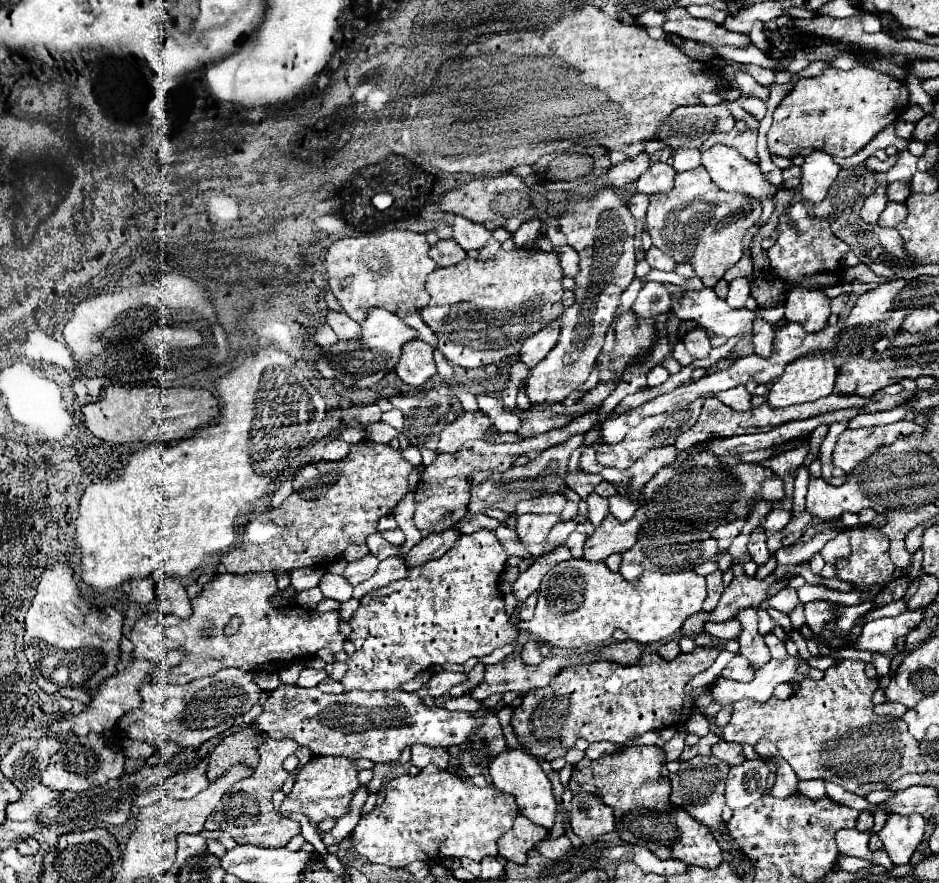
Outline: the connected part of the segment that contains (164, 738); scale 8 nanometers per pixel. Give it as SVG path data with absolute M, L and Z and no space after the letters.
M221 669L215 675L207 675L185 685L163 685L151 681L139 687L139 695L143 699L141 707L125 713L117 721L117 739L127 737L149 745L175 741L183 749L197 749L211 737L231 729L235 725L235 717L241 717L259 701L261 689L253 683L251 673L241 669Z

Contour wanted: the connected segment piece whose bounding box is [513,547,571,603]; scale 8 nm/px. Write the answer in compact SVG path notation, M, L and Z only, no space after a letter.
M557 547L557 549L553 549L551 553L547 553L547 555L543 555L543 557L537 557L535 563L533 563L527 571L523 571L523 573L519 575L519 579L513 583L513 595L517 597L517 601L523 603L531 593L535 593L535 591L539 589L541 577L543 577L551 567L555 567L557 563L567 561L567 559L571 559L571 553L569 553L567 547Z

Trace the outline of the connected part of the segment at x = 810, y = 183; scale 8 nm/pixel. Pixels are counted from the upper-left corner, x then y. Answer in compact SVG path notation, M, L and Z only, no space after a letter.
M821 149L811 151L801 165L801 193L809 203L821 203L825 199L831 183L835 181L841 167L833 161L833 157Z

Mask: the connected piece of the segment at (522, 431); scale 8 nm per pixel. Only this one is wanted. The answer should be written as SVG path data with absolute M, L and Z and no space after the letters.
M595 403L595 405L589 405L589 407L573 405L573 407L559 409L559 411L535 411L527 419L521 421L521 427L515 431L515 435L521 437L521 439L529 439L529 437L535 437L539 433L547 433L551 429L567 427L575 417L591 413L591 411L599 411L601 405L603 403Z

